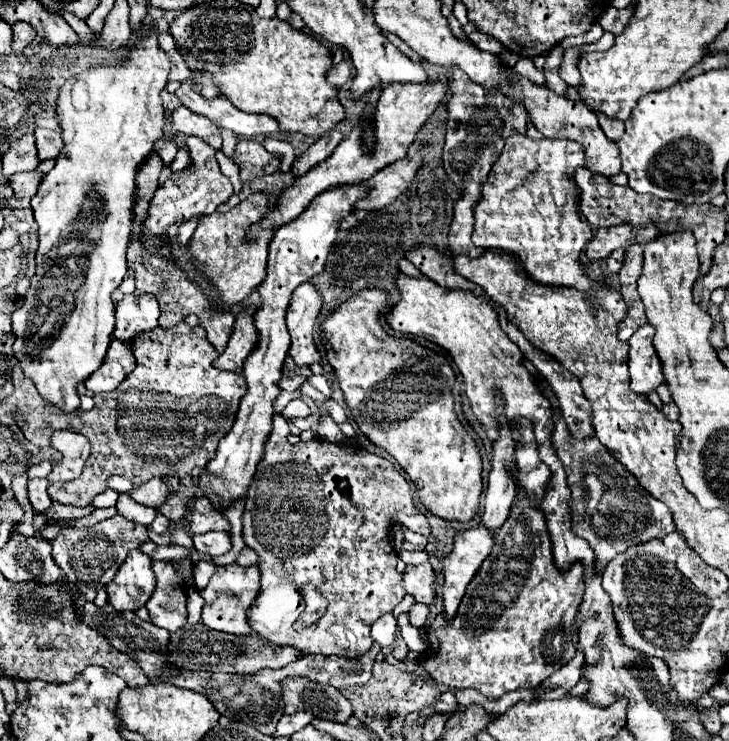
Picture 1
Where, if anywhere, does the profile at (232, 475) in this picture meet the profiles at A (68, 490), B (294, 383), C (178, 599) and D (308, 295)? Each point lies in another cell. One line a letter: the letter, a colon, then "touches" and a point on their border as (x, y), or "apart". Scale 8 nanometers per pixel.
A: touches (235, 417)
B: touches (278, 384)
C: apart
D: touches (286, 312)

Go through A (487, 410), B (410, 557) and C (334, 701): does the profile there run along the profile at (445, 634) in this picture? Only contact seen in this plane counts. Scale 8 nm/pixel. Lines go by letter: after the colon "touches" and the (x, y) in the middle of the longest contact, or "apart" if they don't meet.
A: touches (532, 427)
B: apart
C: apart

